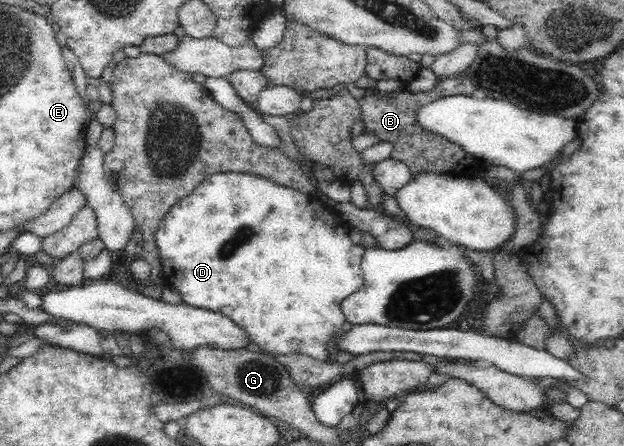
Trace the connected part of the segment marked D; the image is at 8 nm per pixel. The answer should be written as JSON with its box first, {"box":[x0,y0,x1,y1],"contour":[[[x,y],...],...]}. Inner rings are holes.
{"box":[154,172,365,362],"contour":[[[222,172],[203,180],[188,196],[173,204],[170,210],[166,211],[155,232],[154,242],[158,247],[158,256],[161,257],[161,278],[164,278],[165,284],[180,293],[184,303],[196,308],[220,312],[224,316],[230,317],[232,323],[240,327],[242,331],[246,331],[250,341],[269,355],[304,354],[320,362],[332,362],[334,350],[331,348],[331,340],[342,333],[343,324],[347,322],[341,309],[342,301],[347,296],[354,294],[364,282],[360,266],[365,249],[350,241],[351,229],[338,212],[320,201],[318,194],[300,192],[276,184],[263,176],[242,172]]]}

